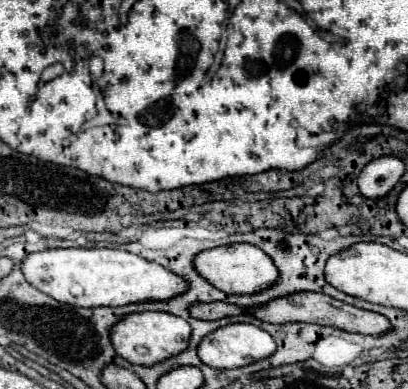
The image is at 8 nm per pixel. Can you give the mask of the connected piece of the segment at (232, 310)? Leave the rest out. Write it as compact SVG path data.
M213 301L213 303L197 303L191 307L191 317L195 319L207 319L207 321L215 321L221 317L229 317L229 315L241 315L243 309L231 303L223 303L223 301Z

